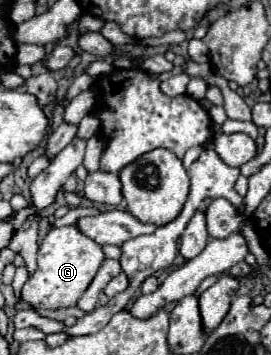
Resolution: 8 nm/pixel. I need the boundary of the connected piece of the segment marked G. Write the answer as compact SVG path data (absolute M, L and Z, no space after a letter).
M76 224L52 228L38 248L38 270L28 278L22 290L22 300L32 304L34 308L76 306L78 298L86 292L104 260L106 256L102 252L102 246L84 236Z

